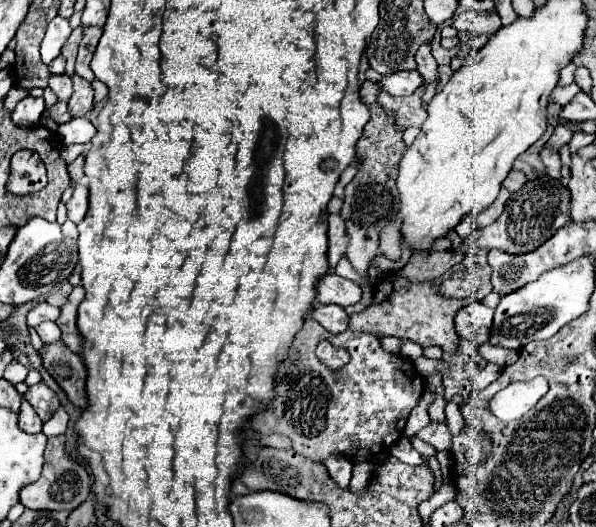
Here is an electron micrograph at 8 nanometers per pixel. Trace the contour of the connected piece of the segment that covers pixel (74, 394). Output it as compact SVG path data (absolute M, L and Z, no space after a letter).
M53 342L43 348L41 356L45 368L65 390L67 398L75 406L87 408L87 368L81 354L71 352L63 342Z

